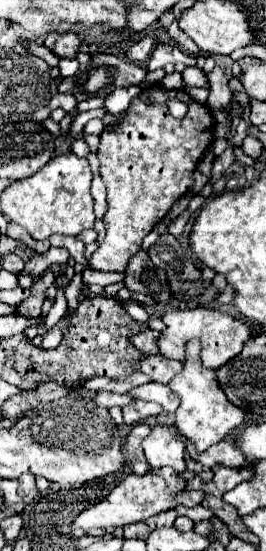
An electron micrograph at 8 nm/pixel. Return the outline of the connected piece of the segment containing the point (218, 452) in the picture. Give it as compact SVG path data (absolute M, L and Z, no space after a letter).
M182 436L182 438L184 438L184 444L186 444L186 452L188 452L198 464L202 464L202 466L208 466L208 468L212 468L214 464L248 466L246 458L244 458L242 454L238 454L238 448L234 446L232 440L222 440L222 442L214 444L214 446L210 446L210 450L206 450L204 454L198 454L196 448L194 448L194 444L192 444L186 436Z

